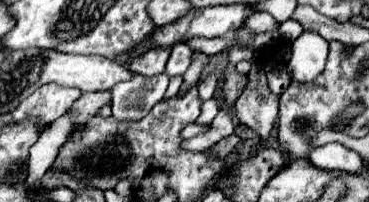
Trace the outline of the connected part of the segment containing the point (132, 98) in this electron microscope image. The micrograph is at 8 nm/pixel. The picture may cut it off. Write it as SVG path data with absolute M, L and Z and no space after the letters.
M137 75L133 81L119 83L111 89L113 95L113 117L139 119L145 117L155 103L165 97L167 75L143 77Z

